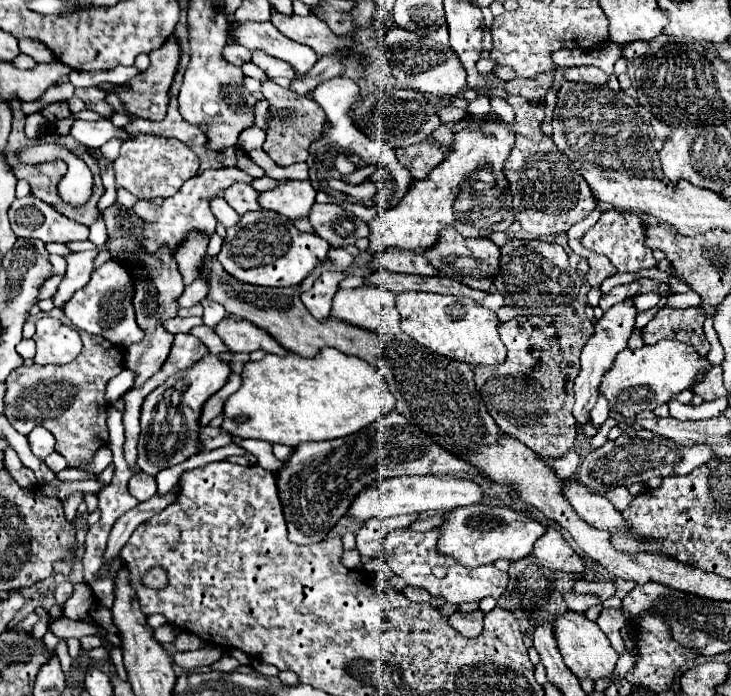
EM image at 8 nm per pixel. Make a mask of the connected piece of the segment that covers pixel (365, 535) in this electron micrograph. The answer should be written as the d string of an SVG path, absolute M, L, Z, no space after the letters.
M398 516L386 520L368 520L356 534L356 548L362 556L380 556L384 536L396 528L408 528L418 516Z

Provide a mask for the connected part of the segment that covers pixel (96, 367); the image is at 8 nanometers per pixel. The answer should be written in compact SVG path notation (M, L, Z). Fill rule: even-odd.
M78 330L78 334L82 336L84 348L82 348L82 354L74 362L70 362L66 366L32 364L32 366L14 368L14 372L10 372L10 376L6 378L8 394L4 398L4 414L8 416L10 424L22 436L28 436L36 424L42 424L56 438L56 452L62 454L68 462L80 460L84 456L86 456L86 460L90 460L90 456L108 442L108 428L106 428L108 404L104 398L104 388L112 376L116 376L124 370L124 364L122 364L124 350L114 348L114 344L110 344L106 338L94 336L86 330ZM56 398L72 398L72 402L58 408L60 416L46 418L56 410L56 406L54 406ZM26 400L36 400L30 406L28 416L26 416L26 412L22 412L22 408L26 408ZM38 414L44 420L36 422L36 418L32 418Z

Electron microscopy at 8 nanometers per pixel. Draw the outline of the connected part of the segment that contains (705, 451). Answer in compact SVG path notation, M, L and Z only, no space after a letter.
M638 430L638 432L626 432L618 436L616 440L606 440L604 446L592 450L578 468L578 480L582 486L590 488L592 492L608 492L616 486L632 486L636 482L648 482L654 476L666 478L666 476L686 476L694 468L706 464L712 460L714 454L710 446L696 444L692 448L680 446L660 434L654 434L650 430Z

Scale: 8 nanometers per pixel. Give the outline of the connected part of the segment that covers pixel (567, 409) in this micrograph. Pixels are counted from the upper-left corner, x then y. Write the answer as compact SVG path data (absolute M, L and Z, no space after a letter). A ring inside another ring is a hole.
M572 302L566 306L562 314L552 316L516 316L510 322L500 324L500 338L508 348L508 356L504 364L498 366L476 366L474 368L474 380L476 388L490 412L490 416L496 420L496 424L512 438L524 442L530 450L534 450L540 456L546 458L560 458L566 452L572 450L576 440L576 420L572 416L574 408L574 378L580 372L580 352L590 338L590 332L594 332L594 324L588 320L584 312L584 304ZM536 396L540 400L540 406L532 412L526 410L526 398Z

